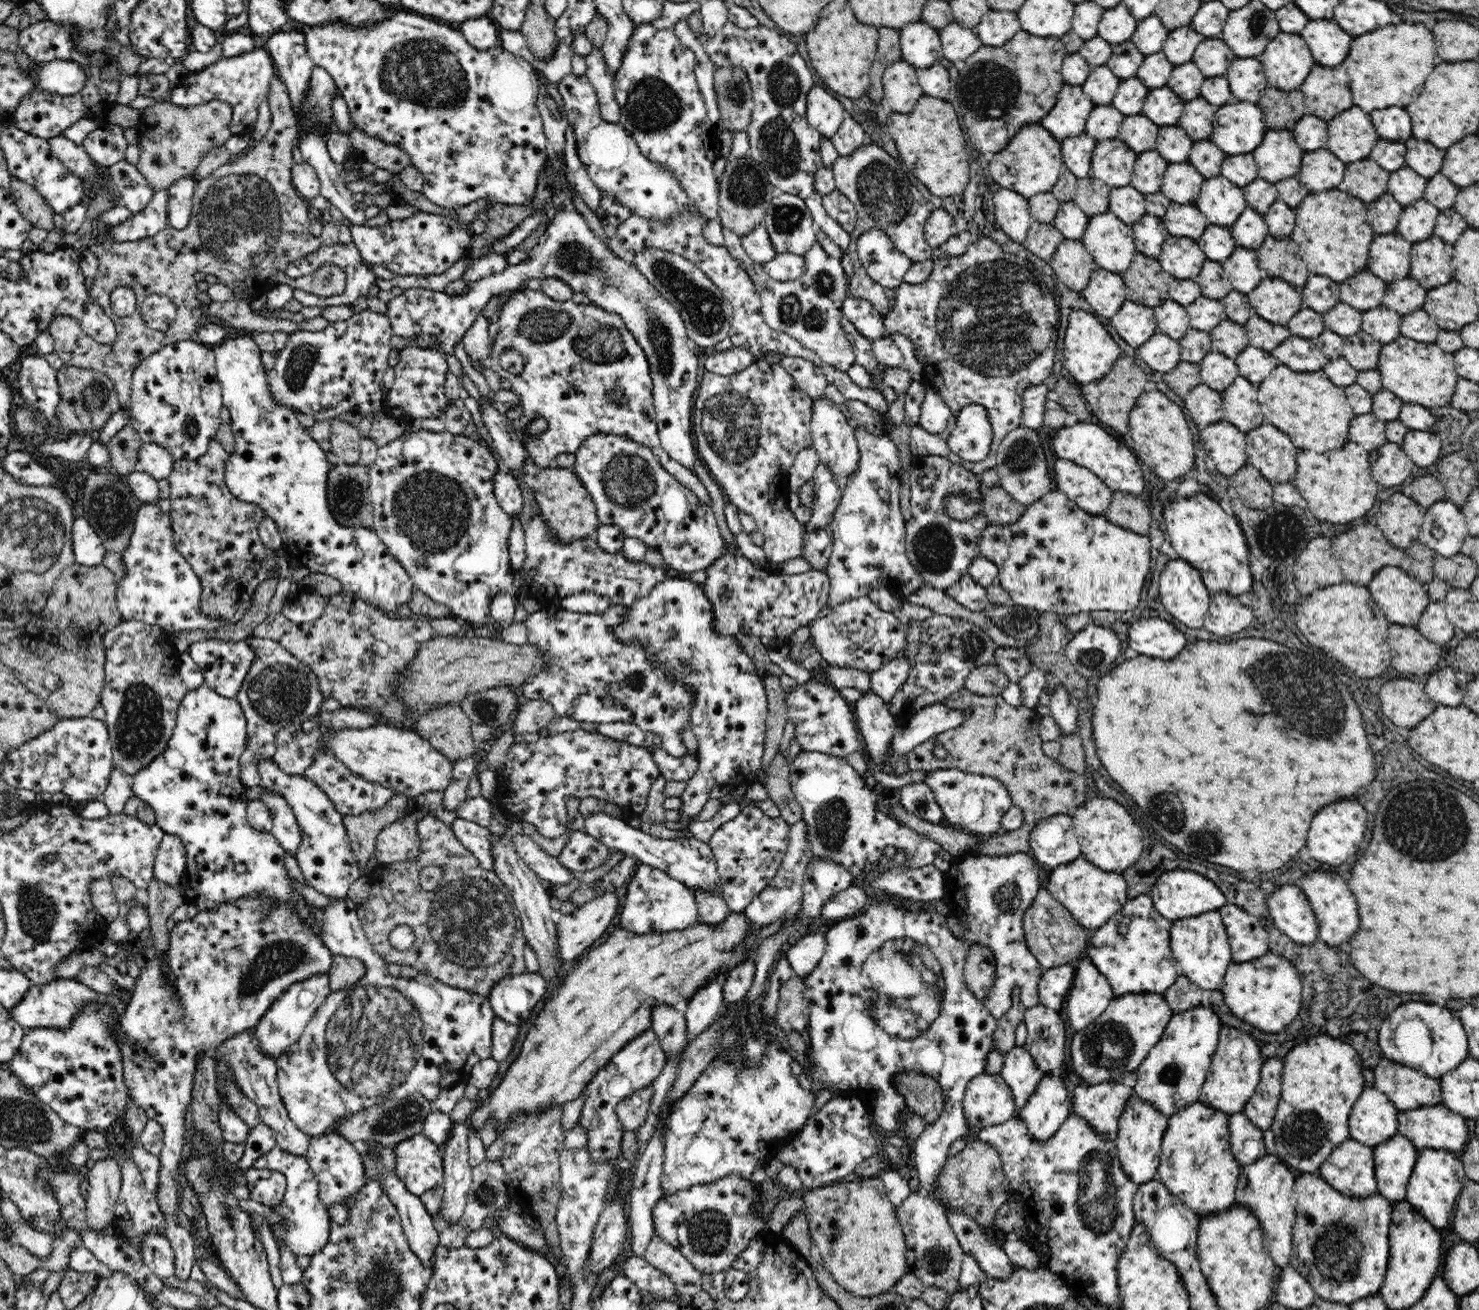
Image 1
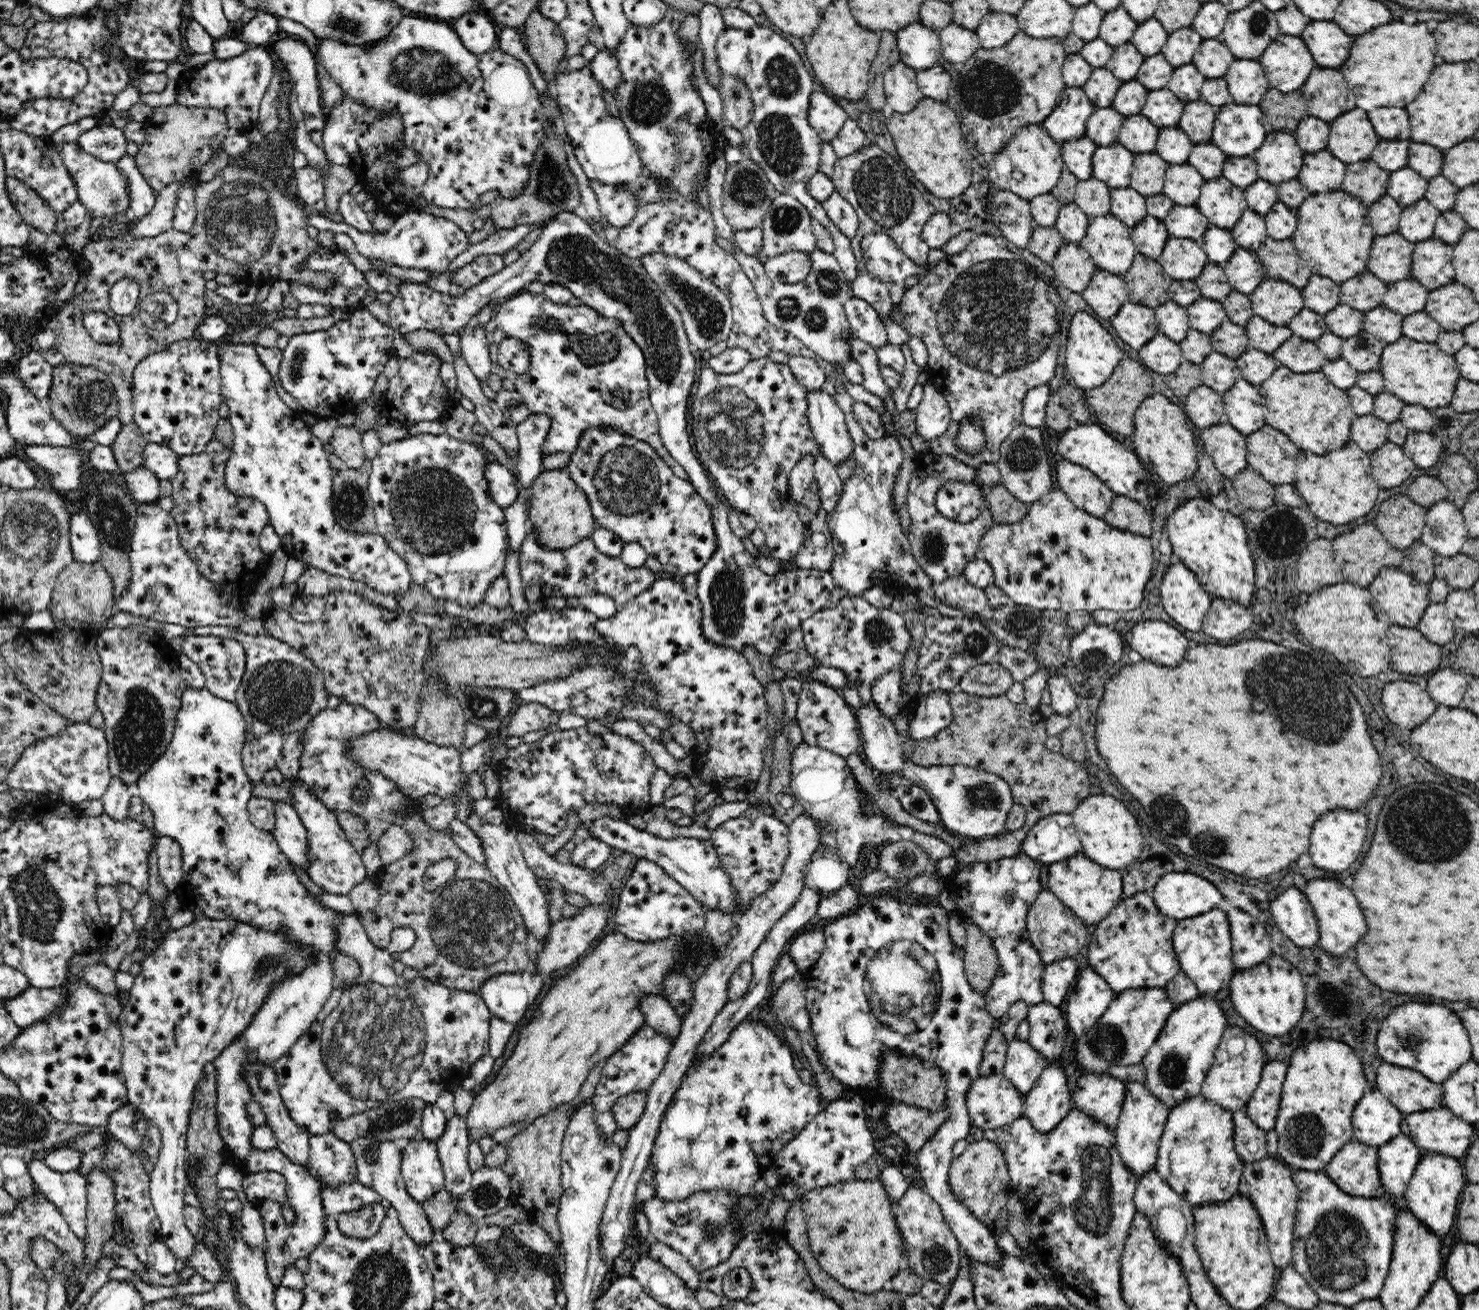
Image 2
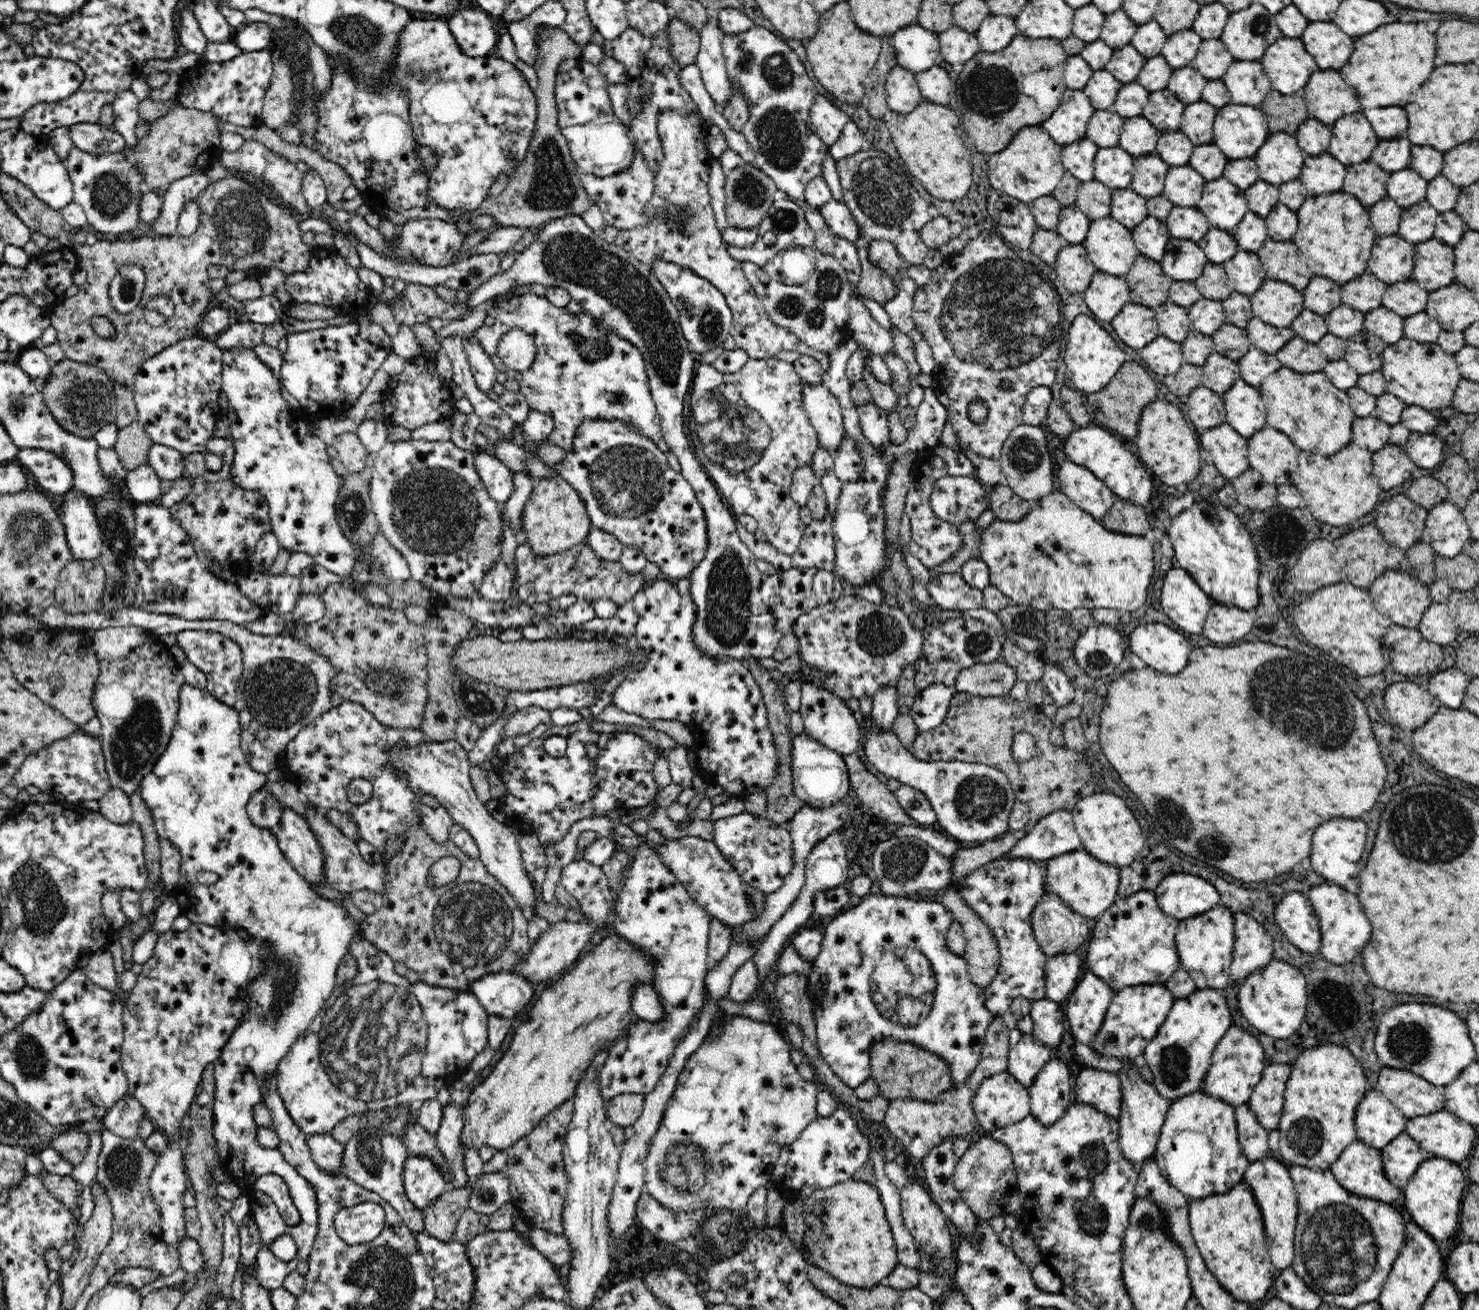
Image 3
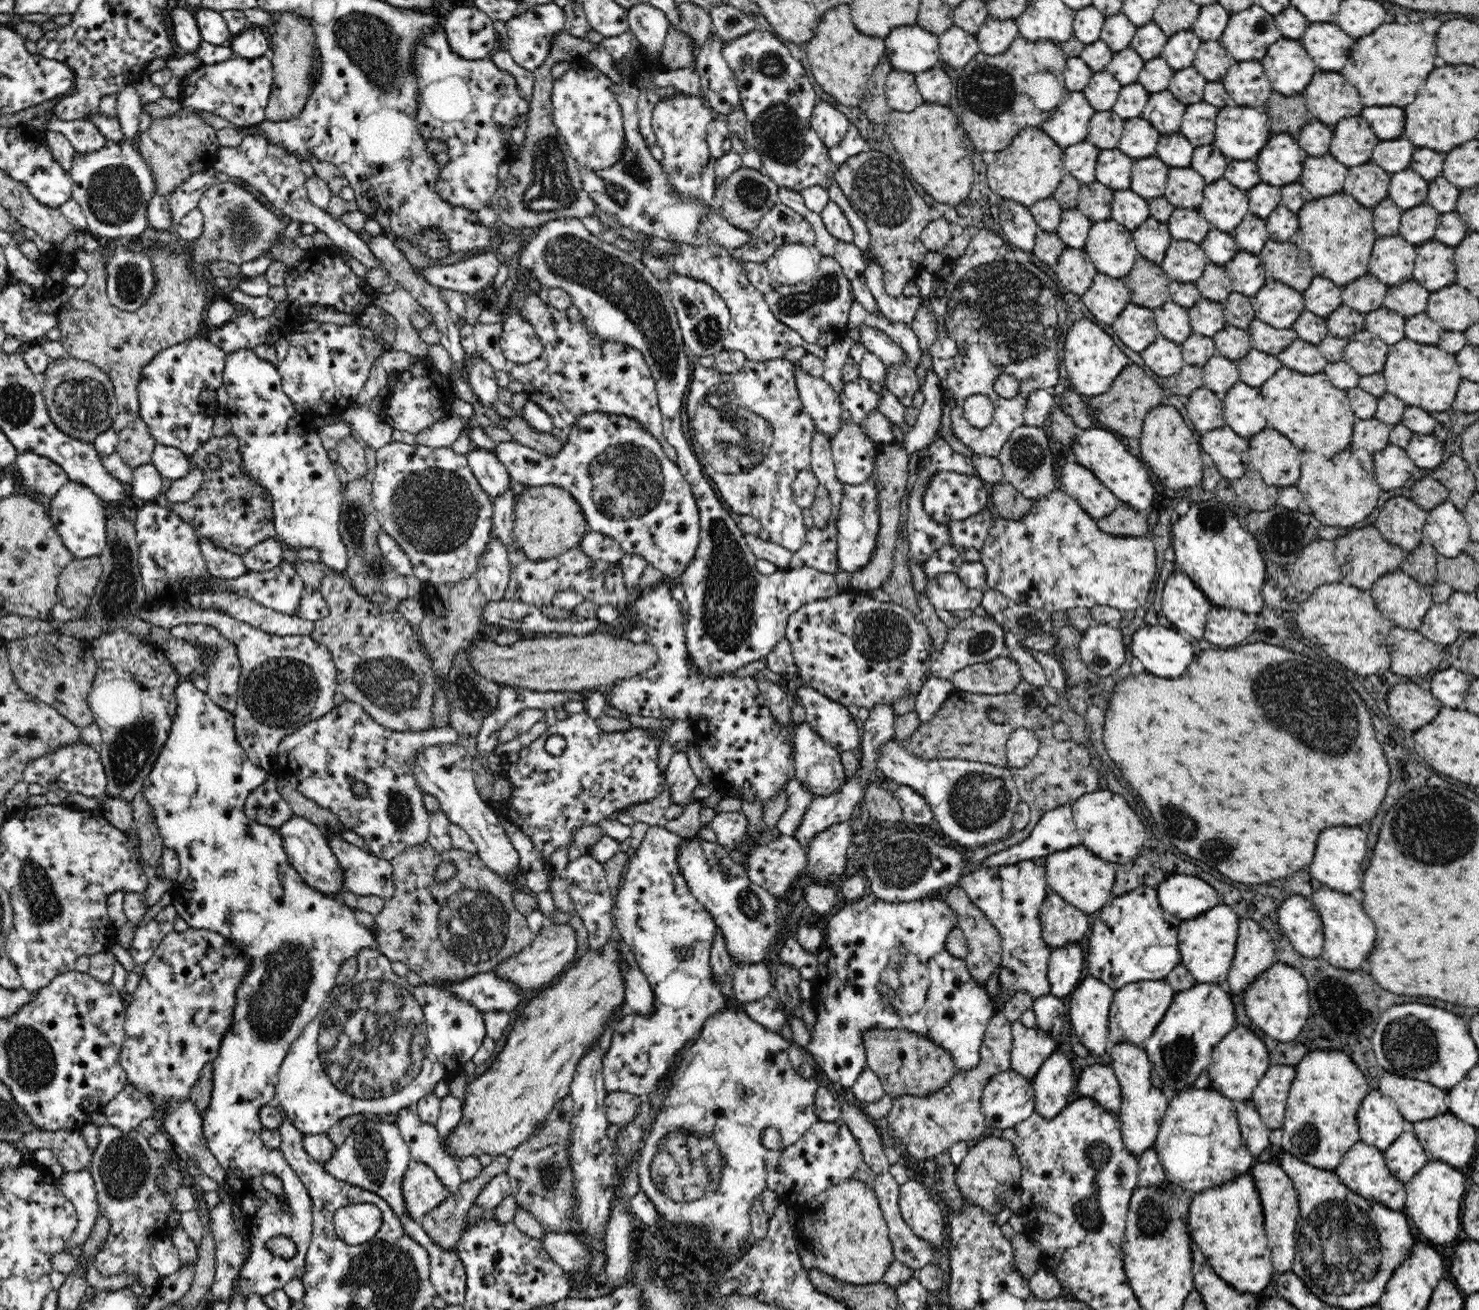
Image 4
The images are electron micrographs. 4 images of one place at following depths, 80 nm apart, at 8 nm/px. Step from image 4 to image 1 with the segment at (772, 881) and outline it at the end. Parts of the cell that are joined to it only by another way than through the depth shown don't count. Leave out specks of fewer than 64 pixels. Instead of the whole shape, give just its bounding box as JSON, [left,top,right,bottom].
[708,806,790,913]

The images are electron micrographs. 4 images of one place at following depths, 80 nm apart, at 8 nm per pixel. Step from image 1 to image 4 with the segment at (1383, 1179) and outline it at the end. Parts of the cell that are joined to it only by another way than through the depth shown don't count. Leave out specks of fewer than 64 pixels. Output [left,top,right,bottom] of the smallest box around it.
[1385,1130,1430,1183]

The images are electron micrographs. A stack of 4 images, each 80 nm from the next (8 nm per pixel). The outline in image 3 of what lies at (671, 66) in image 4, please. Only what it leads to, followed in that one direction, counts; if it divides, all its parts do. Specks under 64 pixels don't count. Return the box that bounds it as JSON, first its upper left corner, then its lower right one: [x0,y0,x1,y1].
[667,17,700,66]

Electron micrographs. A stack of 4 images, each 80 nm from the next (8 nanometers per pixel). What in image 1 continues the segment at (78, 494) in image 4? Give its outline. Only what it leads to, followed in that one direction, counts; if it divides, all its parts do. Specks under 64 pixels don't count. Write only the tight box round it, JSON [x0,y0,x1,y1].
[72,517,104,566]

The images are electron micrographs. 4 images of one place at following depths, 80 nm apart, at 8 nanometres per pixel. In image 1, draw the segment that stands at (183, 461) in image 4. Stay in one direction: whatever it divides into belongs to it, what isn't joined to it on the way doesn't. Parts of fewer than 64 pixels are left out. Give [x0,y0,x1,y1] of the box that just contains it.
[137,443,174,480]

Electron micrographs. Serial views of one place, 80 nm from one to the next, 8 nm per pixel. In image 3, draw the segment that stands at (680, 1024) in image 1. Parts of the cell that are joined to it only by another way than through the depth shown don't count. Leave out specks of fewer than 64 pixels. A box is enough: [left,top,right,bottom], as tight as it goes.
[630,982,664,1022]

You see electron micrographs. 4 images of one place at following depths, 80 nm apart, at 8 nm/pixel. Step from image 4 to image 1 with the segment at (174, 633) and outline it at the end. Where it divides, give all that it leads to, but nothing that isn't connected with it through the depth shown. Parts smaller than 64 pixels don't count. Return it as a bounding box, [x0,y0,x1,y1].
[188,638,254,699]

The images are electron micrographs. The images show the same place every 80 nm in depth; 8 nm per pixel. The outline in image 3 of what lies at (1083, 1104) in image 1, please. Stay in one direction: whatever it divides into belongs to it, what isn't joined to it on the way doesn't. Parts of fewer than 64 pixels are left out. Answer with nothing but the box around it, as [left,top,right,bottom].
[1073,1068,1122,1118]

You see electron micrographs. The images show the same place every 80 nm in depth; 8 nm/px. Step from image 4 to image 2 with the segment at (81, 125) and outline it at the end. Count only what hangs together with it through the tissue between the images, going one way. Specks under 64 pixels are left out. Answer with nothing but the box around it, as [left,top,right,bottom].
[76,124,128,160]

